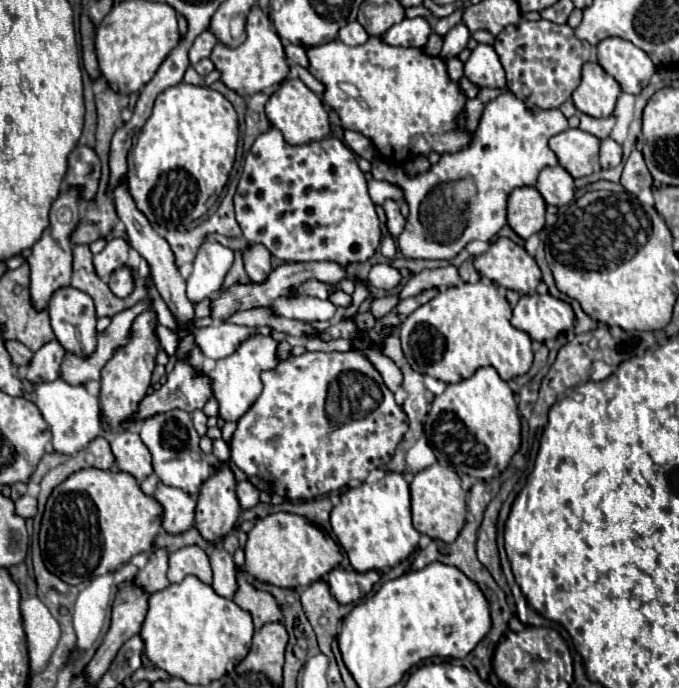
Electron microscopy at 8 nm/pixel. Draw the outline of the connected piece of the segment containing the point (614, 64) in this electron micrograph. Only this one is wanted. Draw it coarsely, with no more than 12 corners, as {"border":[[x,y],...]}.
{"border":[[604,38],[598,64],[640,94],[654,62],[624,38]]}

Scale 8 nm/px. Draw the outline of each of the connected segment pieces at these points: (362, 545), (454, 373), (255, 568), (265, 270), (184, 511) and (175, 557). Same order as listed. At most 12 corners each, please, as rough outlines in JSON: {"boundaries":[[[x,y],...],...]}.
{"boundaries":[[[408,482],[342,494],[330,522],[356,572],[418,548]],[[494,282],[452,286],[400,326],[446,384],[530,370],[530,336]],[[296,514],[256,520],[246,572],[308,586],[342,562],[338,544]],[[262,244],[244,252],[244,268],[254,282],[270,274],[270,252]],[[158,484],[162,528],[182,534],[194,526],[196,498]],[[198,546],[168,556],[170,582],[196,576],[212,582],[210,560]]]}

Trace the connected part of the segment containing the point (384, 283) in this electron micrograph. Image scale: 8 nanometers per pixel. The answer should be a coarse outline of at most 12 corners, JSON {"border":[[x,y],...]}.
{"border":[[374,264],[368,280],[374,288],[392,290],[402,276],[390,264]]}

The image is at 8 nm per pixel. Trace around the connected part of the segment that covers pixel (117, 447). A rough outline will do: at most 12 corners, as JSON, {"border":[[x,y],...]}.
{"border":[[136,430],[110,442],[118,470],[138,482],[154,472],[152,454]]}

